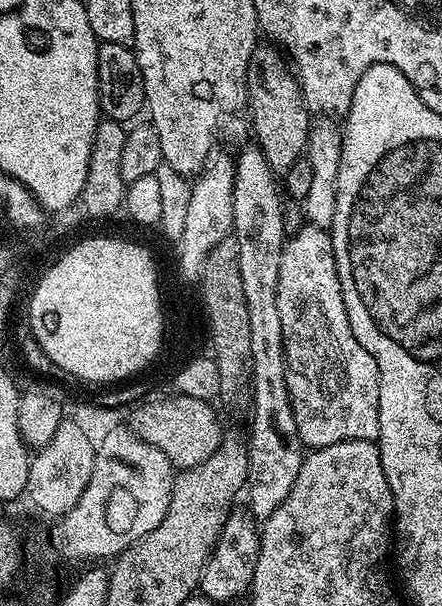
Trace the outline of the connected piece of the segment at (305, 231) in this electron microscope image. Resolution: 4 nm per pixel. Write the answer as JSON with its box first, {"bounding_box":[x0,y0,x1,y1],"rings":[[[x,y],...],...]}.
{"bounding_box":[276,225,380,449],"rings":[[[302,225],[298,232],[291,234],[283,242],[280,261],[278,262],[278,280],[276,281],[276,309],[280,309],[280,329],[284,339],[284,357],[286,358],[286,385],[288,397],[292,405],[292,413],[296,419],[298,436],[307,448],[317,449],[336,445],[340,441],[374,441],[380,433],[380,373],[376,369],[376,361],[360,341],[356,341],[356,333],[352,333],[352,325],[348,325],[348,309],[344,309],[344,297],[340,289],[340,277],[336,273],[336,257],[332,249],[329,230]]]}

